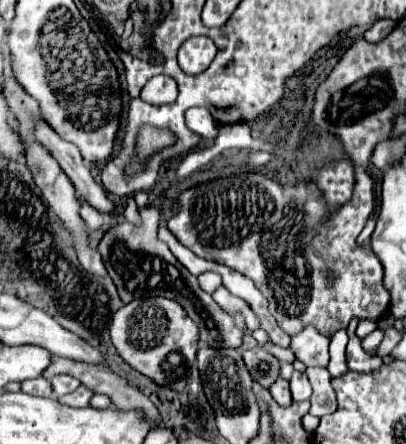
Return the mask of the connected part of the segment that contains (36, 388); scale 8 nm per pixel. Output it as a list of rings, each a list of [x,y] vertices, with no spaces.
[[[35,377],[35,379],[29,379],[23,383],[21,387],[25,393],[29,395],[39,395],[39,397],[51,397],[53,395],[53,389],[51,389],[51,381],[45,379],[45,377]]]

